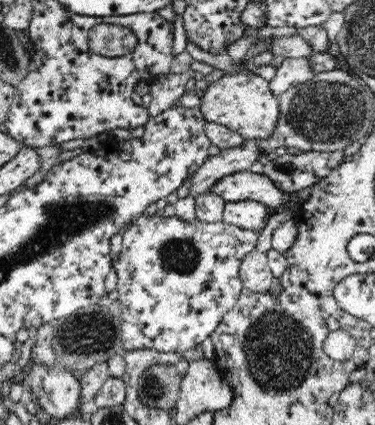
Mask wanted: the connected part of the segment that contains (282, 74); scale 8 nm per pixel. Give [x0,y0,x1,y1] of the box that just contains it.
[269,58,313,97]

